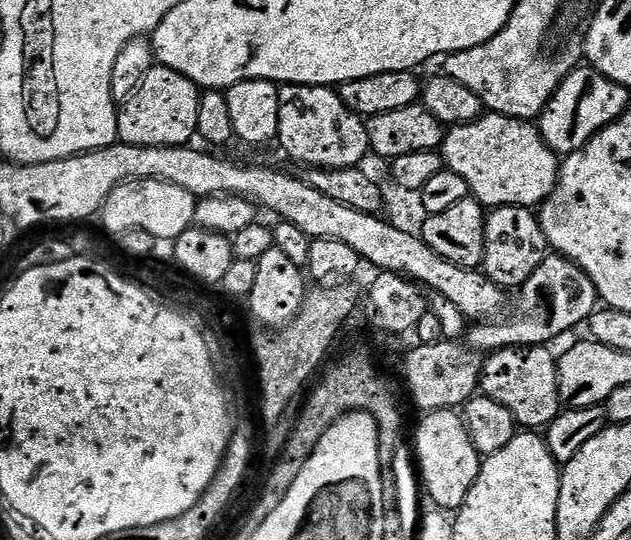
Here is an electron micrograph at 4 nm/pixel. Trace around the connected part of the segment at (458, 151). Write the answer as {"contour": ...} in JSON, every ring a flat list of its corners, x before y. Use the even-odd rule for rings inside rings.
{"contour":[[481,115,469,124,457,124,447,129,442,145,442,155,447,171,458,174,466,182,468,191,485,209,530,208,535,209,548,199,560,177,561,161,552,147,540,137,539,127,526,120,515,120,509,116]]}

